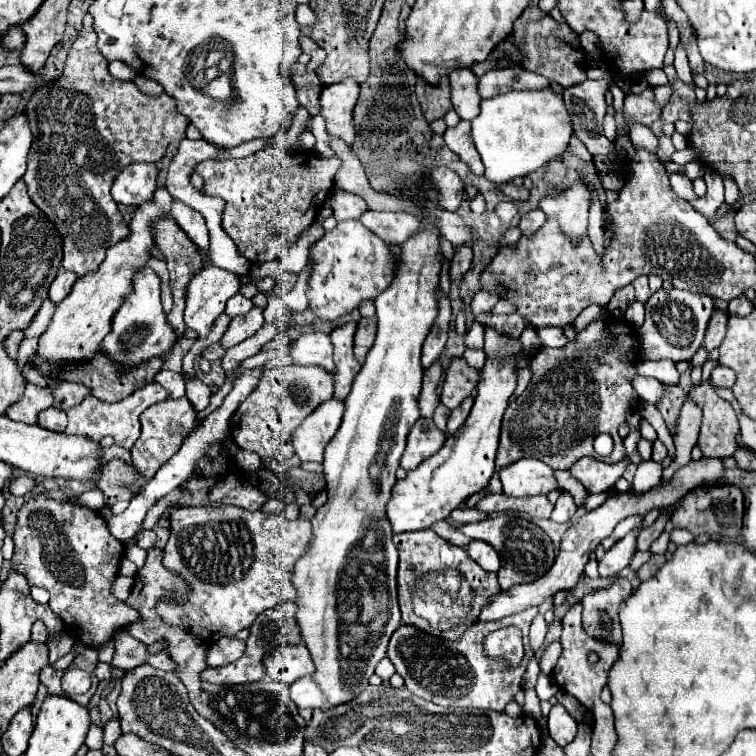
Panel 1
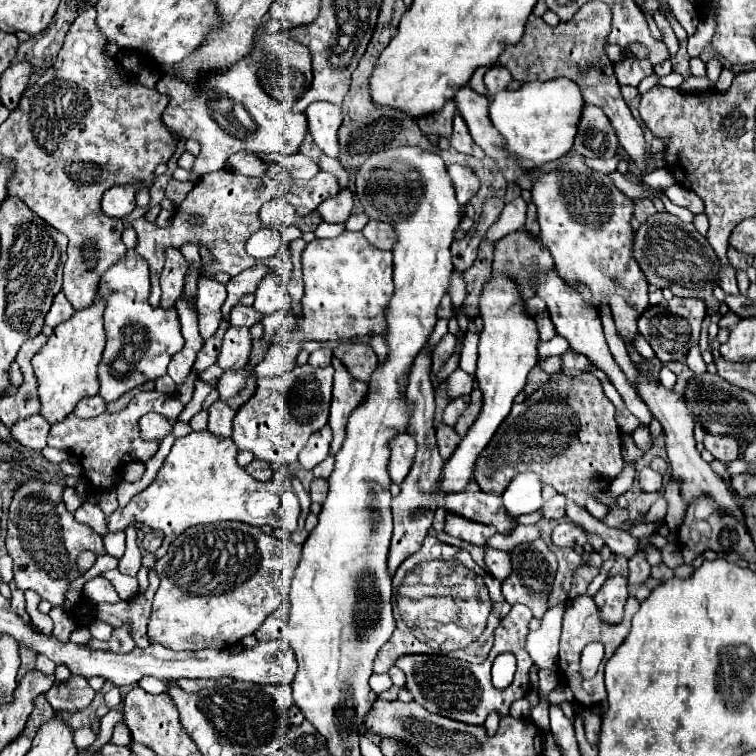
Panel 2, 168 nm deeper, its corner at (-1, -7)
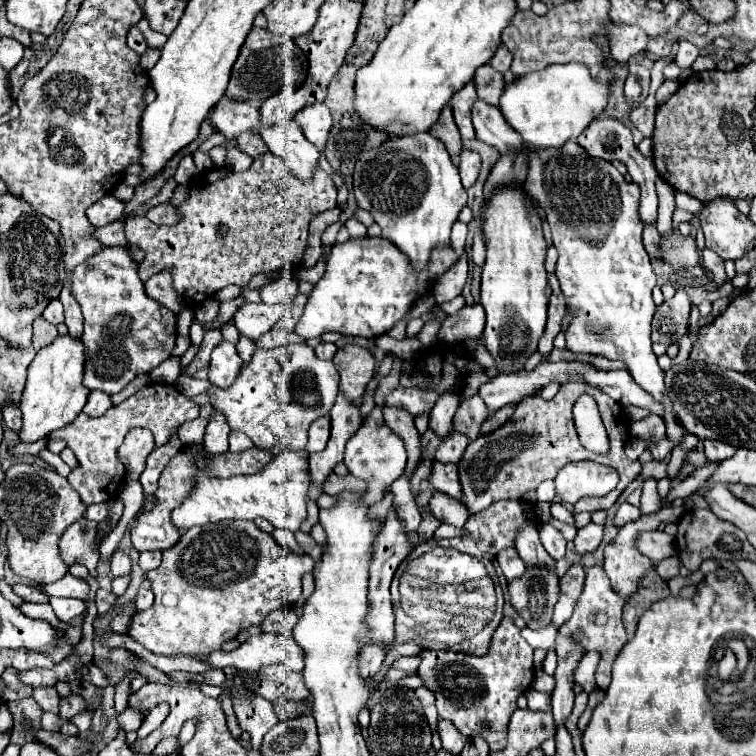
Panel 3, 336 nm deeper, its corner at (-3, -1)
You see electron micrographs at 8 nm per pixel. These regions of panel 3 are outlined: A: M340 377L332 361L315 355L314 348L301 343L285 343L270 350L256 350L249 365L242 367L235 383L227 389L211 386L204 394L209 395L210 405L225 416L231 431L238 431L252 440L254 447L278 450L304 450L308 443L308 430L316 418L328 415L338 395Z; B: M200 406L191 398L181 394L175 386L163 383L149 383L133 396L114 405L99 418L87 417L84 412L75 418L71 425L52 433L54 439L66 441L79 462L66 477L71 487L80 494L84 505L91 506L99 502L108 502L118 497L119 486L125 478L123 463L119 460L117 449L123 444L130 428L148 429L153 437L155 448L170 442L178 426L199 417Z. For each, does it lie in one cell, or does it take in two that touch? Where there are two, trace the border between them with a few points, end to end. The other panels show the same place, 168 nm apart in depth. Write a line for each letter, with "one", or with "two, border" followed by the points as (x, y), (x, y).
A: one
B: one

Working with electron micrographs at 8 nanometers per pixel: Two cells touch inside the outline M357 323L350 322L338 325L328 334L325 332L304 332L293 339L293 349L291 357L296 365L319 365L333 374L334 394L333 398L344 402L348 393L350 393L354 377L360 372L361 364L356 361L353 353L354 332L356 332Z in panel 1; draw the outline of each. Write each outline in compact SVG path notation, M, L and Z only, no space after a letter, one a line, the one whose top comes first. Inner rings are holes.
M350 322L338 325L329 333L333 346L335 364L333 398L344 402L350 393L354 377L360 372L361 364L356 361L353 353L354 332L357 323Z
M304 332L293 339L291 357L296 365L319 365L335 373L332 340L325 332Z

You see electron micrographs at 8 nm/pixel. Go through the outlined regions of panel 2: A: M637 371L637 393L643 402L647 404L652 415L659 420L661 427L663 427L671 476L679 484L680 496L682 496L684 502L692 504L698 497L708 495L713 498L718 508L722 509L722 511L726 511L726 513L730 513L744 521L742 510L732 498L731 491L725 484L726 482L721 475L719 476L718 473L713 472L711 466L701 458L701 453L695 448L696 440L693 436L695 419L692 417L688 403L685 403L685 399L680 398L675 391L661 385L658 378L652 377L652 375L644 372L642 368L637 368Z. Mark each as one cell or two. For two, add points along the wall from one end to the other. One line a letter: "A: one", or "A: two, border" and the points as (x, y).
A: one

